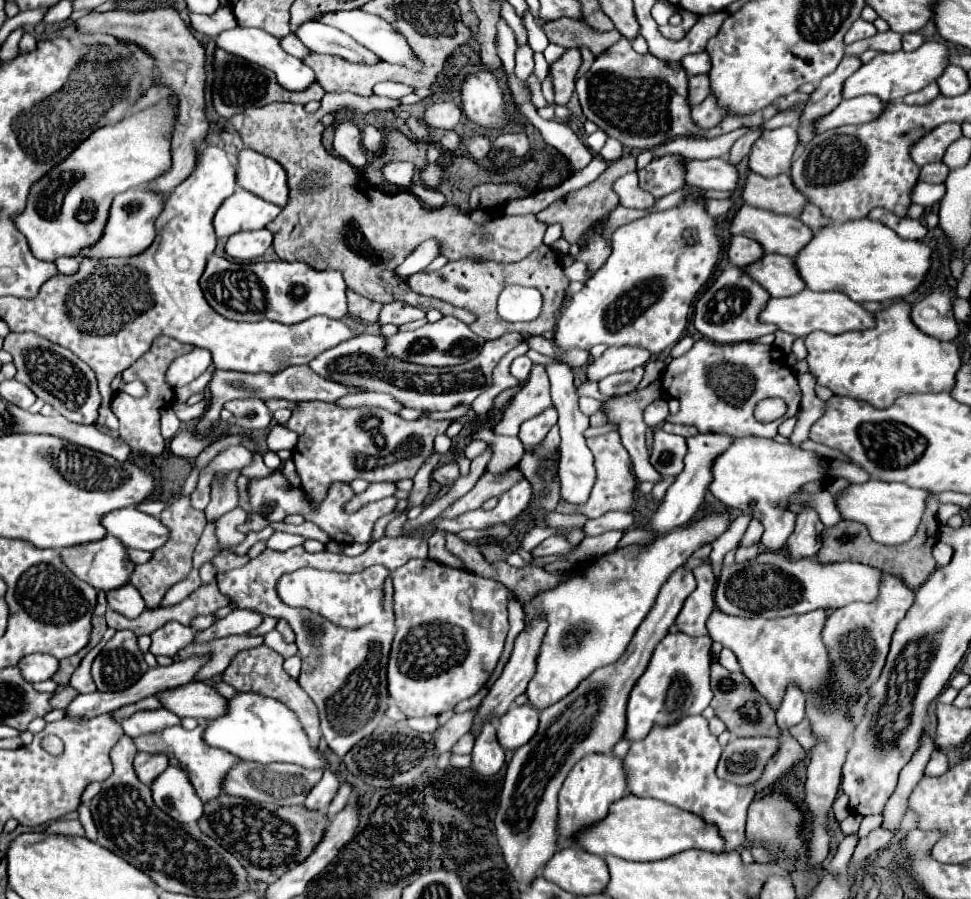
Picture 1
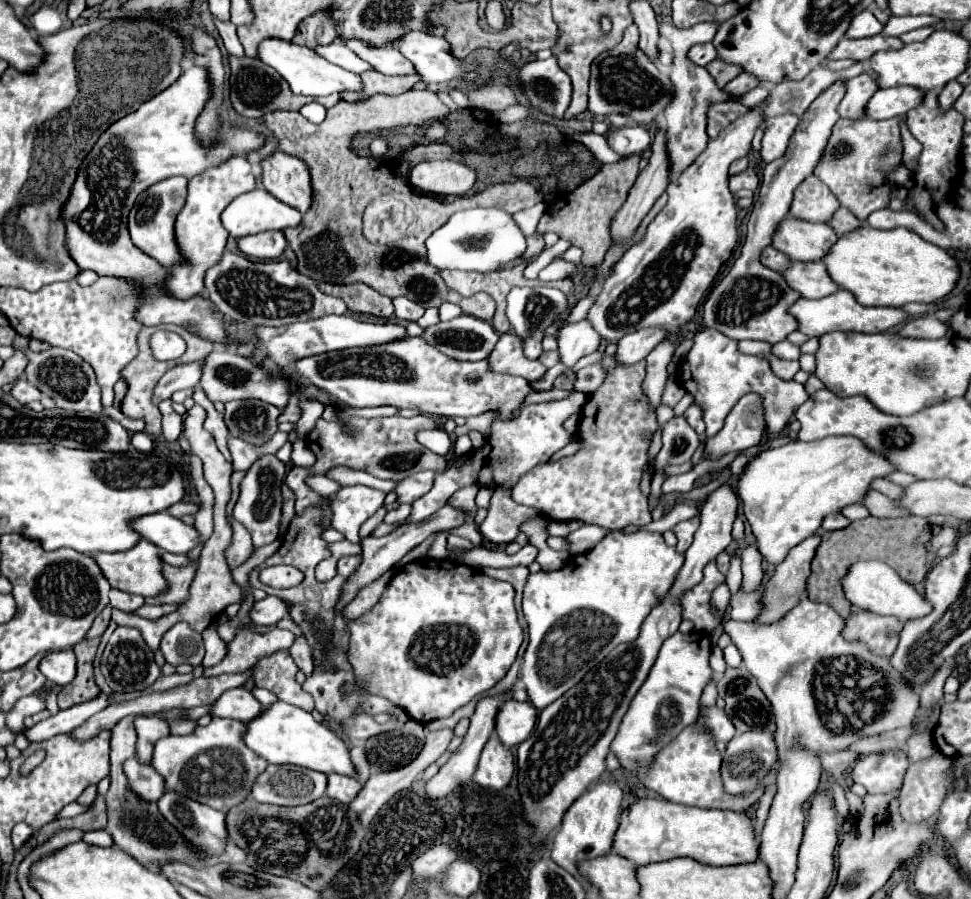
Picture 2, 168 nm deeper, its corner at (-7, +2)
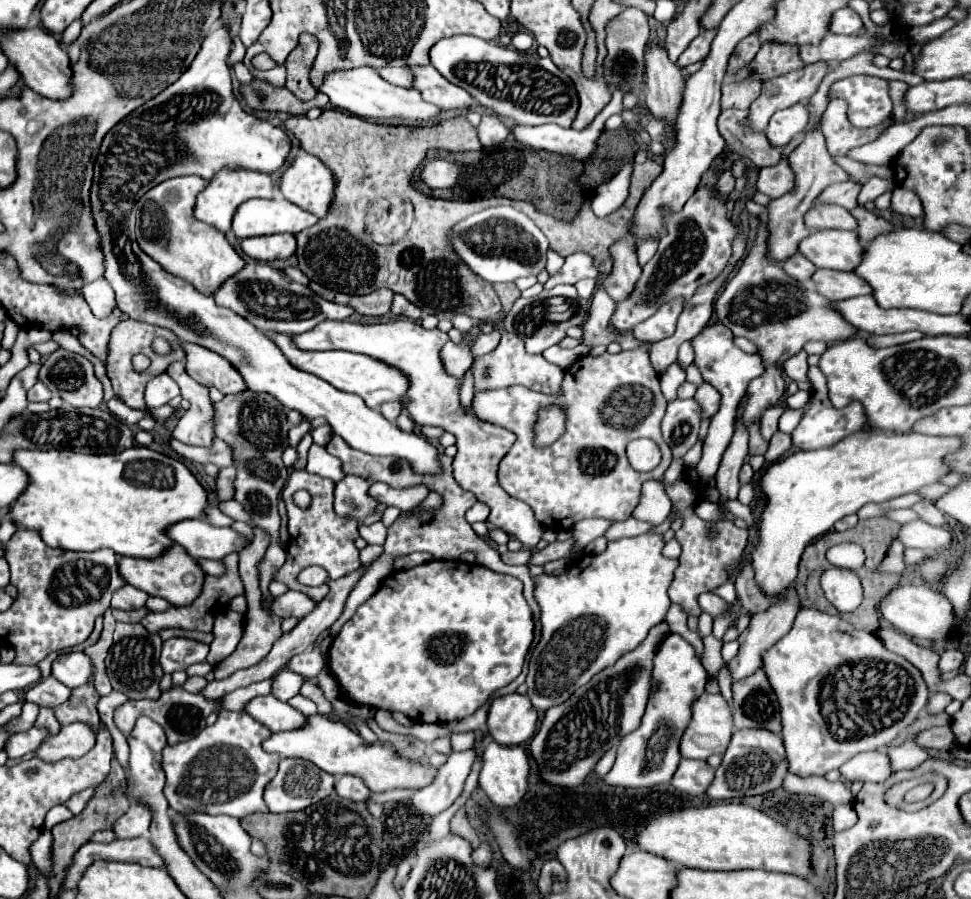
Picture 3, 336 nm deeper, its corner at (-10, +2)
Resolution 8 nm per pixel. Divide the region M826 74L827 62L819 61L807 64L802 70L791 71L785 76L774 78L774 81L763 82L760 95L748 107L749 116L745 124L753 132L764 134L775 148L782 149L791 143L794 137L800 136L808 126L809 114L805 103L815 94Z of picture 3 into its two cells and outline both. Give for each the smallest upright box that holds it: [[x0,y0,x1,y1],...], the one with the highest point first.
[[745,61,828,134],[764,102,809,149]]

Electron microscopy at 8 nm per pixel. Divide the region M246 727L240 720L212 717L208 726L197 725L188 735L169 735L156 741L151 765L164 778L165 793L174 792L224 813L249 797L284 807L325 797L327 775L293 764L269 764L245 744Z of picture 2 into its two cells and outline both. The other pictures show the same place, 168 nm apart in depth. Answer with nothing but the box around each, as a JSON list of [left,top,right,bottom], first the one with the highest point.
[[151,717,269,813],[251,764,327,807]]

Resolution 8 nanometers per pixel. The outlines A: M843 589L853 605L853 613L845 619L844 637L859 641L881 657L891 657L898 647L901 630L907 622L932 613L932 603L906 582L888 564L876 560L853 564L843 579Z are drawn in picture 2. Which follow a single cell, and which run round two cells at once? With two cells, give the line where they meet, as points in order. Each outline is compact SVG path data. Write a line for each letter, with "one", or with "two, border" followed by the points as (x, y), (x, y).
A: two, border (854, 608), (896, 617), (905, 624)

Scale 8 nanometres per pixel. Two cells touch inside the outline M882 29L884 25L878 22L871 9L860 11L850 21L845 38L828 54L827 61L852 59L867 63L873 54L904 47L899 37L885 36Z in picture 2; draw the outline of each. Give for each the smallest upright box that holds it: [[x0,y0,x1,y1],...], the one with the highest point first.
[[844,9,884,39],[827,33,904,63]]

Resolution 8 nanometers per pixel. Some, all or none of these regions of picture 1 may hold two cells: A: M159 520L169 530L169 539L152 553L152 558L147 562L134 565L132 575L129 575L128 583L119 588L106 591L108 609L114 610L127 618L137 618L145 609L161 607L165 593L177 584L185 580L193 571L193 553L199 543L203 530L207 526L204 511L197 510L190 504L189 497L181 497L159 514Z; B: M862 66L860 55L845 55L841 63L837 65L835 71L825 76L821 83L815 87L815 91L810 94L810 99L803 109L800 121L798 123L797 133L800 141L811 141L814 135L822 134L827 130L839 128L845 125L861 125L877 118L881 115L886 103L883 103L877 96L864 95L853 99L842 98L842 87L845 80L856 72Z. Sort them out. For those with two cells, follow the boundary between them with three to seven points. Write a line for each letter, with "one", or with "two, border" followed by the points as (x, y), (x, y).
A: two, border (128, 583), (140, 593), (146, 608)
B: two, border (843, 98), (812, 124), (814, 134)

